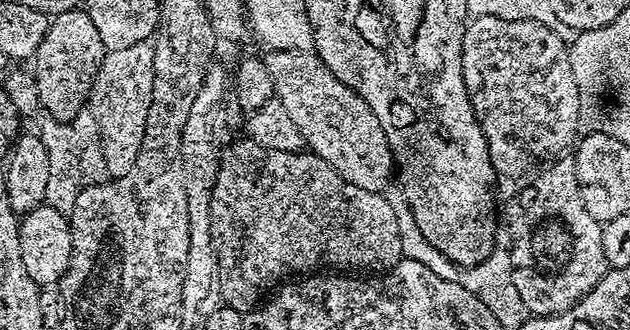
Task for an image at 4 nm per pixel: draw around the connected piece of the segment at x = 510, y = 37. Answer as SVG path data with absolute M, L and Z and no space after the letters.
M477 16L465 28L462 72L470 102L488 139L490 158L497 177L535 173L541 166L563 157L567 153L564 151L568 147L569 151L577 143L579 128L582 128L580 95L578 82L574 82L574 70L570 70L568 50L569 45L558 38L554 30L529 20Z

